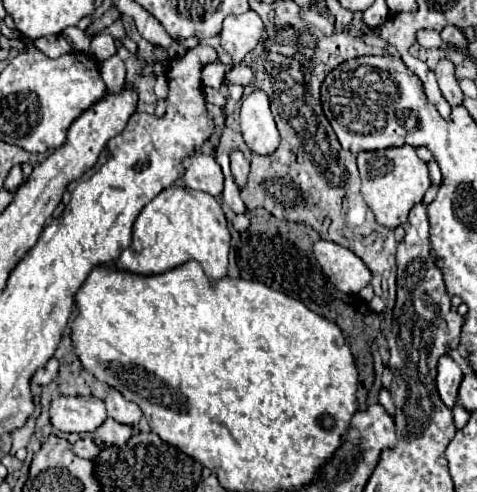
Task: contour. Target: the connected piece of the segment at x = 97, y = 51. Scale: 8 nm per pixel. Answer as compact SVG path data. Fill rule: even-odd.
M97 34L97 36L93 36L89 54L91 54L97 62L103 62L103 60L115 56L115 54L117 54L115 40L113 40L109 34Z

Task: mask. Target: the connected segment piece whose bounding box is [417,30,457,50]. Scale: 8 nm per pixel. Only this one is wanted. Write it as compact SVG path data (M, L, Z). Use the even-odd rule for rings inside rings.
M419 30L417 32L417 42L423 46L423 48L447 48L447 50L457 50L455 46L449 46L441 40L439 32L435 30Z

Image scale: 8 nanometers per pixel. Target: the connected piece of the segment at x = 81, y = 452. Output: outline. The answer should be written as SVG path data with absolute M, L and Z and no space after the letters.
M79 438L79 440L75 440L71 446L73 446L73 452L75 452L79 458L87 458L87 460L95 458L95 456L101 452L101 448L95 446L91 438Z

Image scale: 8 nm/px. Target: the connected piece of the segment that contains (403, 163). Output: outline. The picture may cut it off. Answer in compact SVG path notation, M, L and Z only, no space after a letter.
M411 146L361 152L357 156L357 166L361 174L361 194L367 206L373 210L375 220L389 230L407 222L409 210L423 200L423 194L431 186L427 164L419 160L419 156L415 154L415 148Z

